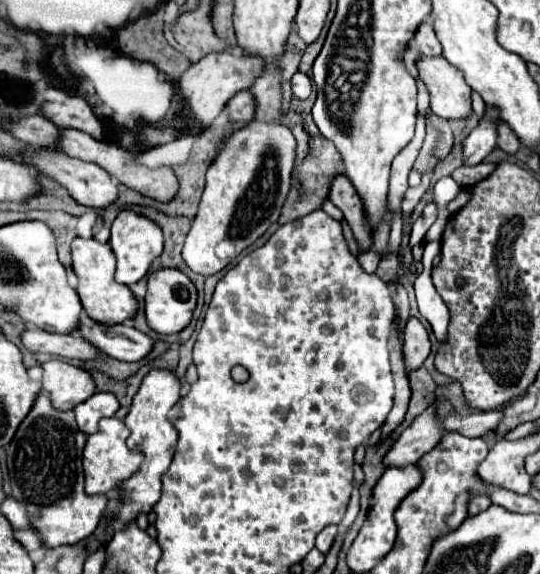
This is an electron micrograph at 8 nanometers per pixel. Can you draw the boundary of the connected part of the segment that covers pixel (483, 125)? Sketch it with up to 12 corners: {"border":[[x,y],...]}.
{"border":[[485,105],[463,141],[465,165],[481,163],[497,145],[501,117]]}

